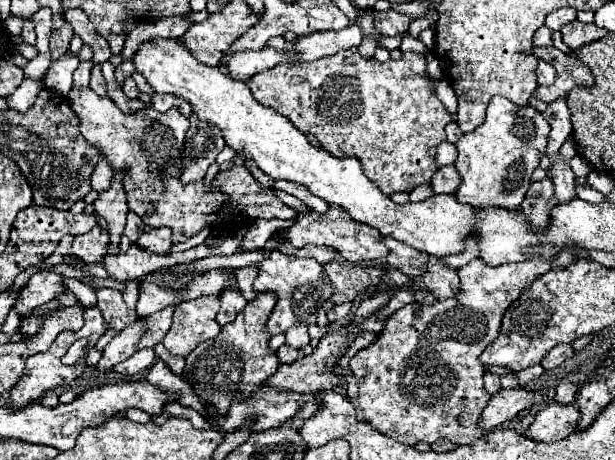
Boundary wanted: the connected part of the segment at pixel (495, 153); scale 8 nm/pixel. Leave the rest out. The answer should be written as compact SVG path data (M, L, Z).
M494 96L486 110L486 120L472 132L464 134L458 142L458 158L454 162L458 174L460 174L460 186L456 190L456 200L470 205L474 210L484 208L508 208L518 210L524 194L530 186L530 176L538 168L540 158L546 154L546 142L548 142L550 124L544 120L544 116L534 110L532 106L516 106L508 98Z

